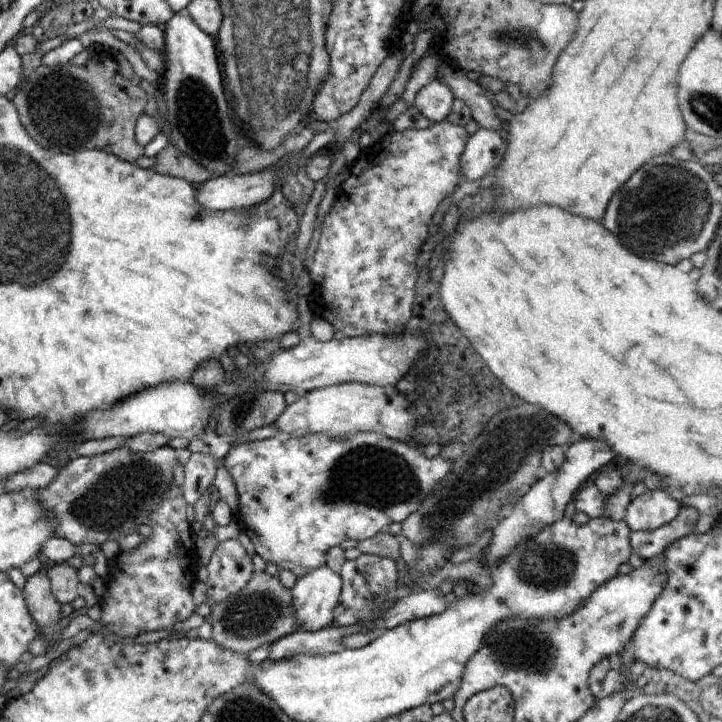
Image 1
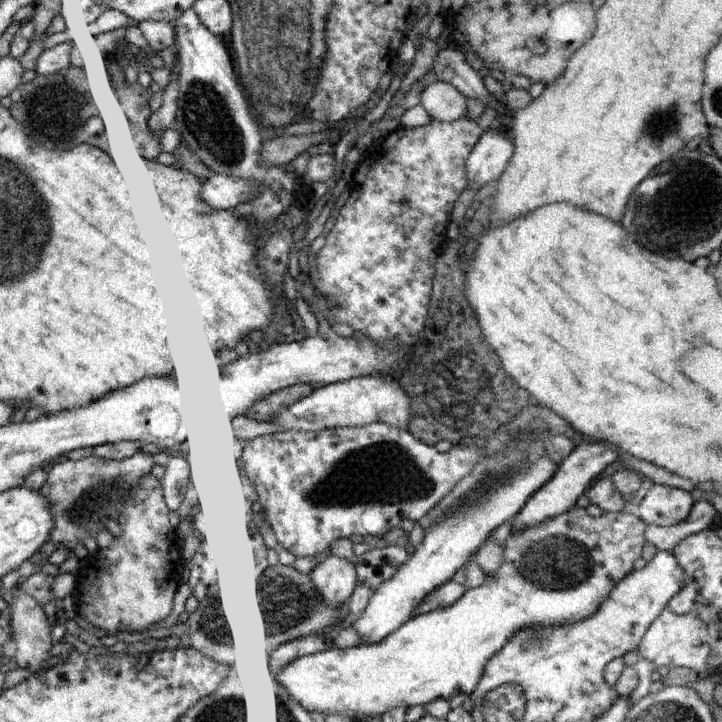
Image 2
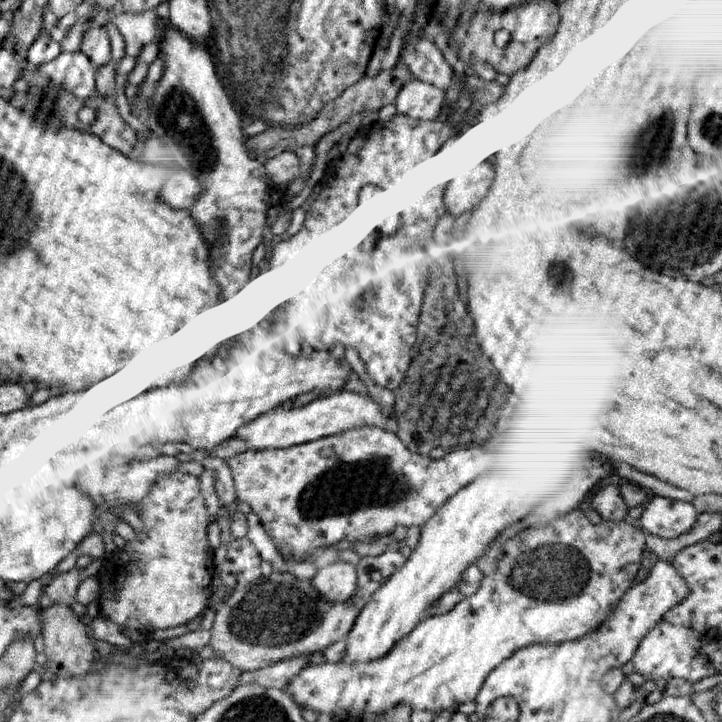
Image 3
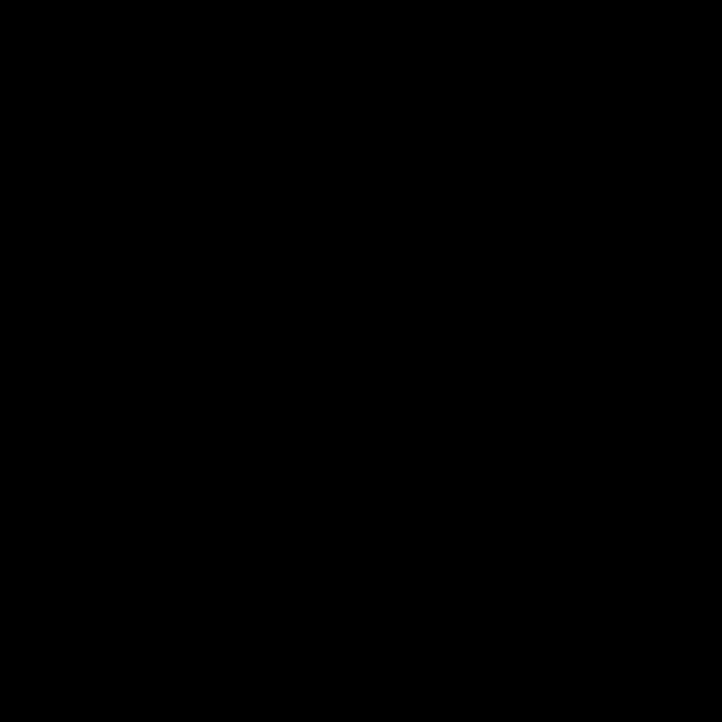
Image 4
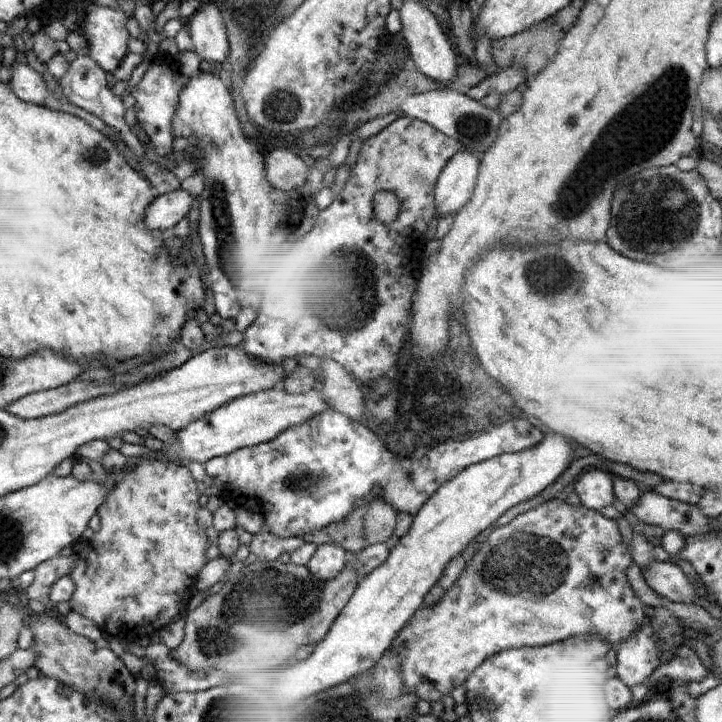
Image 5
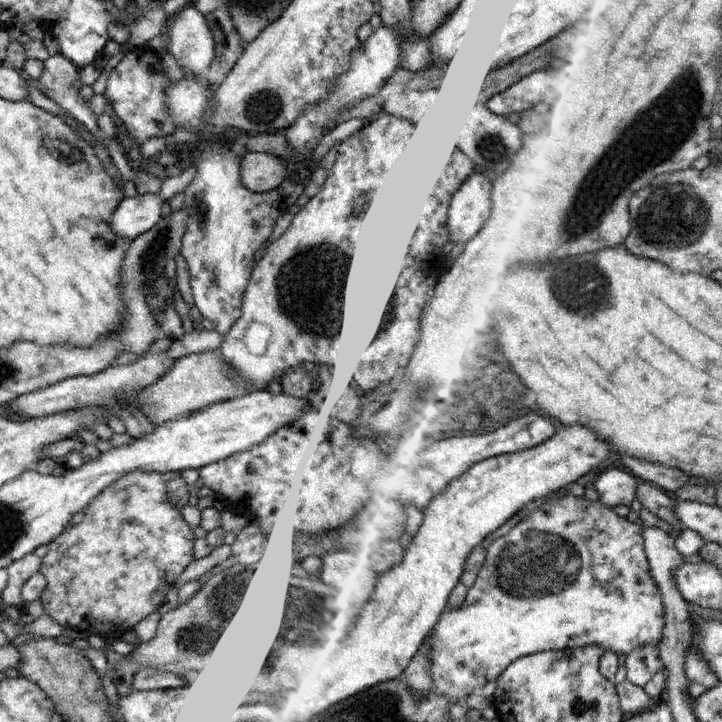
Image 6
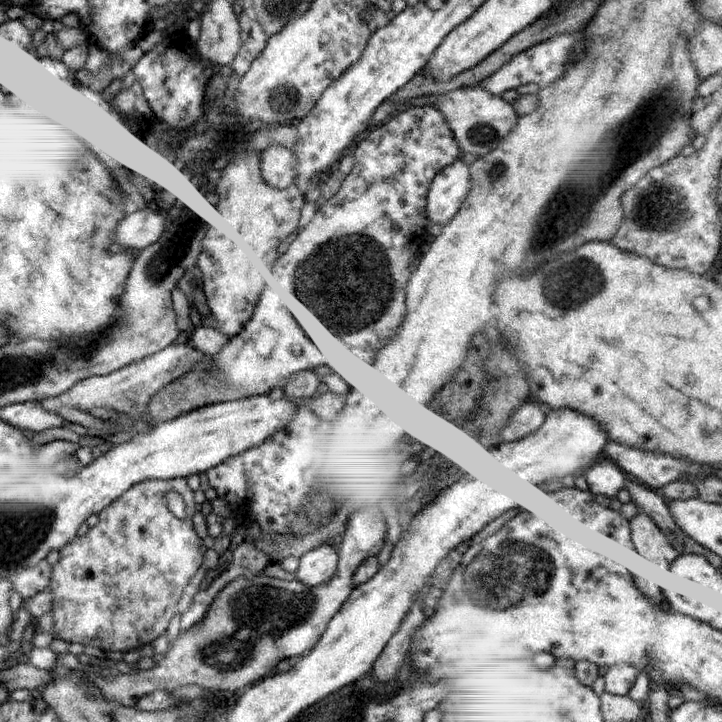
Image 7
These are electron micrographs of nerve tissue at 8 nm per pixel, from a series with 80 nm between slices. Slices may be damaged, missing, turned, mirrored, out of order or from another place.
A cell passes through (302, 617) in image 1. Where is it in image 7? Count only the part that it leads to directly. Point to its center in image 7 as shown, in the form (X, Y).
(319, 566)

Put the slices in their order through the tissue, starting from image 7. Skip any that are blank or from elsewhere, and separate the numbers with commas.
7, 6, 5, 3, 2, 1

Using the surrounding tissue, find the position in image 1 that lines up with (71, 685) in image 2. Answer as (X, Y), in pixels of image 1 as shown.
(90, 680)

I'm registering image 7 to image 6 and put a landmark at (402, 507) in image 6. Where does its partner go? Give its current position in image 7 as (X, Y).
(386, 524)

